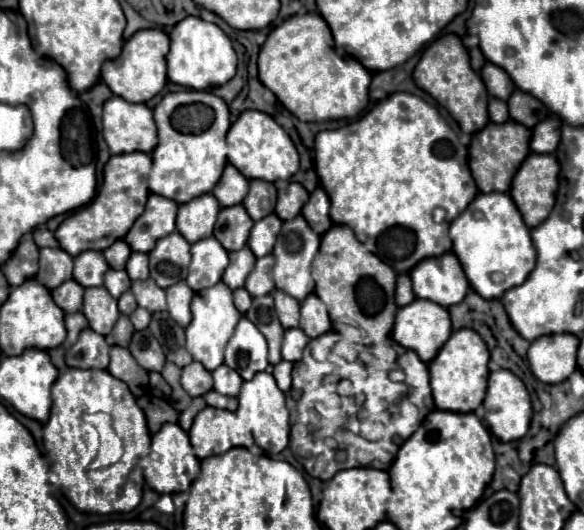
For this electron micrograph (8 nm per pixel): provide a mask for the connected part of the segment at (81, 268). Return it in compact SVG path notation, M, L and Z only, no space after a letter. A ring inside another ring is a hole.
M83 251L75 257L73 279L81 287L101 287L103 275L107 269L109 269L109 265L99 251Z

